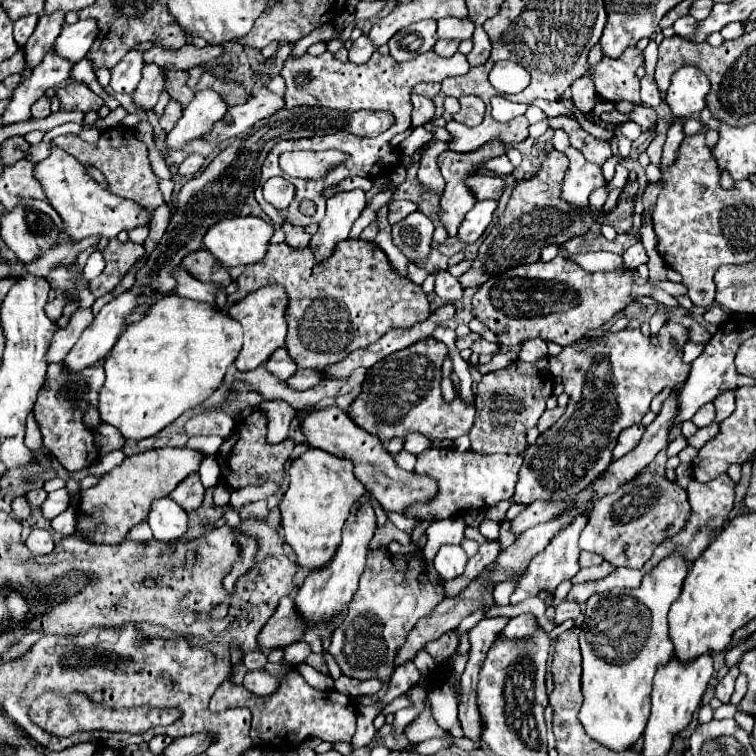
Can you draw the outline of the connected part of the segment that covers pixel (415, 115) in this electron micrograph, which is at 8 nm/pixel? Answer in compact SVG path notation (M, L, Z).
M412 95L412 125L418 127L418 125L424 125L426 121L432 121L434 113L436 113L436 105L432 99L428 97L418 97L418 95Z

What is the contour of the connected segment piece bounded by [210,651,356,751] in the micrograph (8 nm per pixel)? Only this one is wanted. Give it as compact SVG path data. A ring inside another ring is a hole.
M262 651L248 653L244 657L244 665L248 671L262 669L280 679L278 689L268 697L258 697L250 693L244 685L236 685L232 681L234 673L230 673L230 677L222 681L222 685L212 695L210 707L216 713L234 707L248 707L252 711L250 737L256 747L272 747L278 751L288 751L300 747L302 741L306 741L308 737L318 737L322 741L352 741L352 735L356 731L356 707L350 697L334 689L318 691L310 687L296 667L288 667L284 663L270 663L266 661L266 655Z

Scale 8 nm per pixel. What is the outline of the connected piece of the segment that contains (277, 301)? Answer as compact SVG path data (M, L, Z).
M268 285L264 289L258 289L256 293L250 293L248 297L244 297L242 301L234 303L228 309L228 315L240 321L244 327L244 347L236 359L236 367L240 371L252 371L264 365L278 347L284 347L286 331L288 331L284 319L286 307L288 307L288 295L284 293L284 289L280 289L280 285Z

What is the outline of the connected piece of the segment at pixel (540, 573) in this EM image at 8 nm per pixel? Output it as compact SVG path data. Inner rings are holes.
M580 513L580 517L576 517L572 523L568 523L564 529L560 529L560 533L556 533L556 537L552 537L552 541L548 543L548 549L544 549L544 553L538 553L534 559L532 559L532 565L528 565L528 569L524 571L524 575L518 577L518 585L512 593L512 605L528 599L528 597L538 597L538 593L546 591L548 593L548 599L546 603L552 605L552 599L554 599L554 591L556 587L566 581L566 579L572 579L578 571L580 571L580 545L578 545L578 537L580 537L580 531L584 529L584 525L588 523L588 513Z

